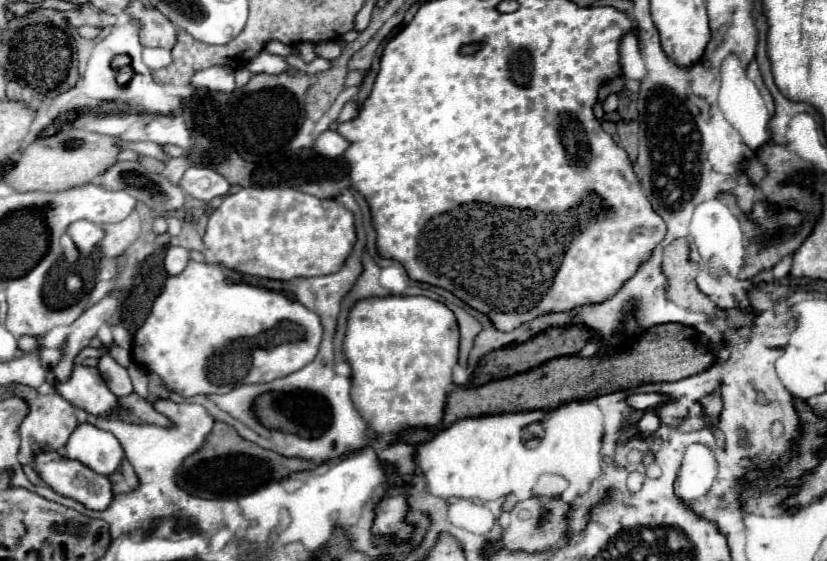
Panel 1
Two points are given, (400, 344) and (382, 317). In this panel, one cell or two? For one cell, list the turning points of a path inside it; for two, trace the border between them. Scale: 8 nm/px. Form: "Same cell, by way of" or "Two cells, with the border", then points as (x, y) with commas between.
Same cell, by way of (395, 329)

